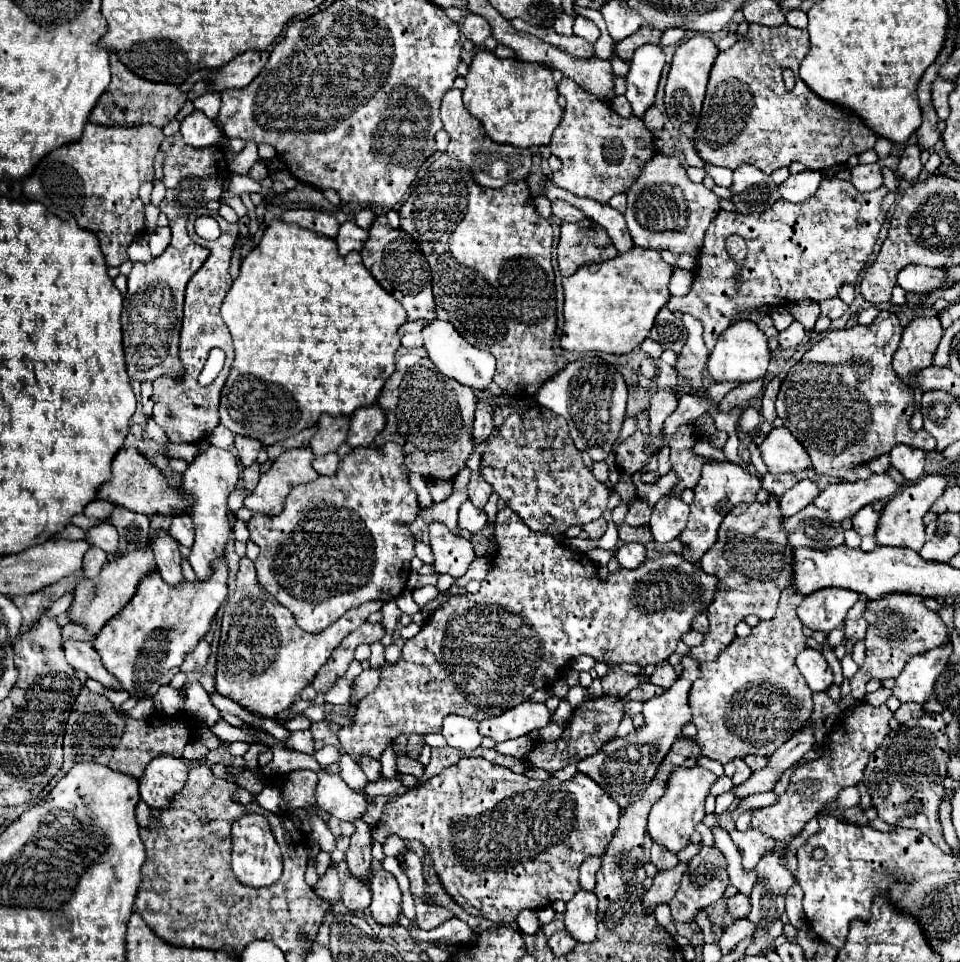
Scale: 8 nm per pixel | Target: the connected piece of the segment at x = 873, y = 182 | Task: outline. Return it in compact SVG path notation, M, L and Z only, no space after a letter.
M879 163L855 165L851 169L851 183L855 185L857 191L873 191L873 189L879 189L883 185Z

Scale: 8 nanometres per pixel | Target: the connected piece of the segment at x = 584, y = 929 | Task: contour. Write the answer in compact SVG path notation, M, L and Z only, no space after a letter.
M579 889L571 901L567 901L567 911L565 911L565 929L583 943L593 941L597 933L597 895L593 891Z

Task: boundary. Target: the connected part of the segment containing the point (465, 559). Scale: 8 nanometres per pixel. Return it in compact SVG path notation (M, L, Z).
M443 523L429 525L431 549L433 549L433 567L437 573L447 573L451 577L465 575L469 563L475 559L473 547L467 539L451 533Z

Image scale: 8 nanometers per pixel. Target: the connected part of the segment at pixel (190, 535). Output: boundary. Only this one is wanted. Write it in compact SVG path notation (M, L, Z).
M175 513L171 519L171 527L169 527L171 537L175 537L183 547L191 547L195 533L193 533L193 523L191 517L187 513Z

